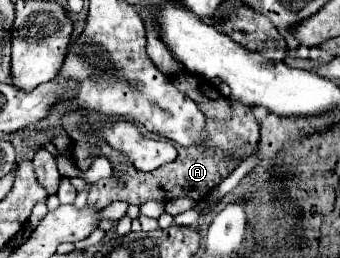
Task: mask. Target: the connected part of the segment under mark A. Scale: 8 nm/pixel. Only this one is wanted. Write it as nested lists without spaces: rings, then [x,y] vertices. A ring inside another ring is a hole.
[[[179,71],[171,75],[169,79],[179,91],[189,95],[197,103],[197,107],[203,111],[207,119],[205,131],[209,131],[209,143],[193,143],[193,147],[181,147],[179,143],[175,143],[175,149],[179,153],[177,159],[149,173],[135,171],[129,167],[123,177],[125,187],[113,189],[111,199],[105,199],[101,195],[103,191],[101,185],[91,185],[89,205],[101,207],[101,209],[107,207],[111,201],[125,201],[125,203],[141,205],[145,201],[157,201],[157,191],[161,191],[165,201],[175,199],[175,197],[189,197],[193,201],[199,201],[199,199],[209,197],[211,189],[215,189],[225,177],[231,175],[231,171],[235,169],[233,165],[235,159],[245,161],[249,155],[253,155],[255,145],[259,143],[259,123],[253,117],[249,107],[241,107],[241,103],[229,103],[229,97],[221,97],[207,79],[201,79],[199,75],[193,75],[189,71]]]

